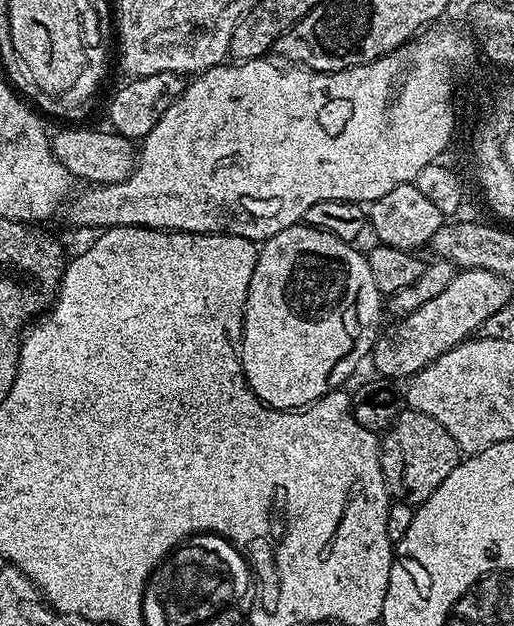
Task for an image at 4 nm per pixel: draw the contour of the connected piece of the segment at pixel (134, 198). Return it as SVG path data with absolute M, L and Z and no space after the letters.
M426 28L417 36L405 42L404 45L396 47L392 52L388 52L384 56L380 56L375 62L369 62L363 66L353 66L347 70L335 70L333 74L320 74L311 72L301 66L293 64L279 64L277 61L270 62L269 57L254 58L251 62L238 62L237 64L223 64L221 66L213 66L211 70L204 70L201 74L193 79L194 82L185 87L179 98L170 105L168 112L164 112L164 116L160 116L160 120L156 124L156 128L152 128L152 132L148 132L146 138L141 139L140 149L136 154L134 171L122 182L112 182L109 184L98 184L93 188L86 188L83 194L75 193L69 199L70 206L70 222L74 226L98 226L97 228L109 228L111 226L139 226L140 228L148 228L150 230L183 230L189 234L235 234L241 238L247 238L249 242L261 244L267 238L276 236L276 232L280 232L289 226L299 225L305 219L308 208L312 208L312 204L320 204L324 200L340 200L341 202L357 202L359 204L369 204L380 200L380 196L384 196L388 192L392 192L392 188L396 188L405 182L413 183L414 177L422 171L428 164L439 161L446 150L446 145L450 142L450 137L454 134L454 77L462 74L474 62L474 50L476 54L476 42L469 33L461 34L458 30L434 30L438 28Z

